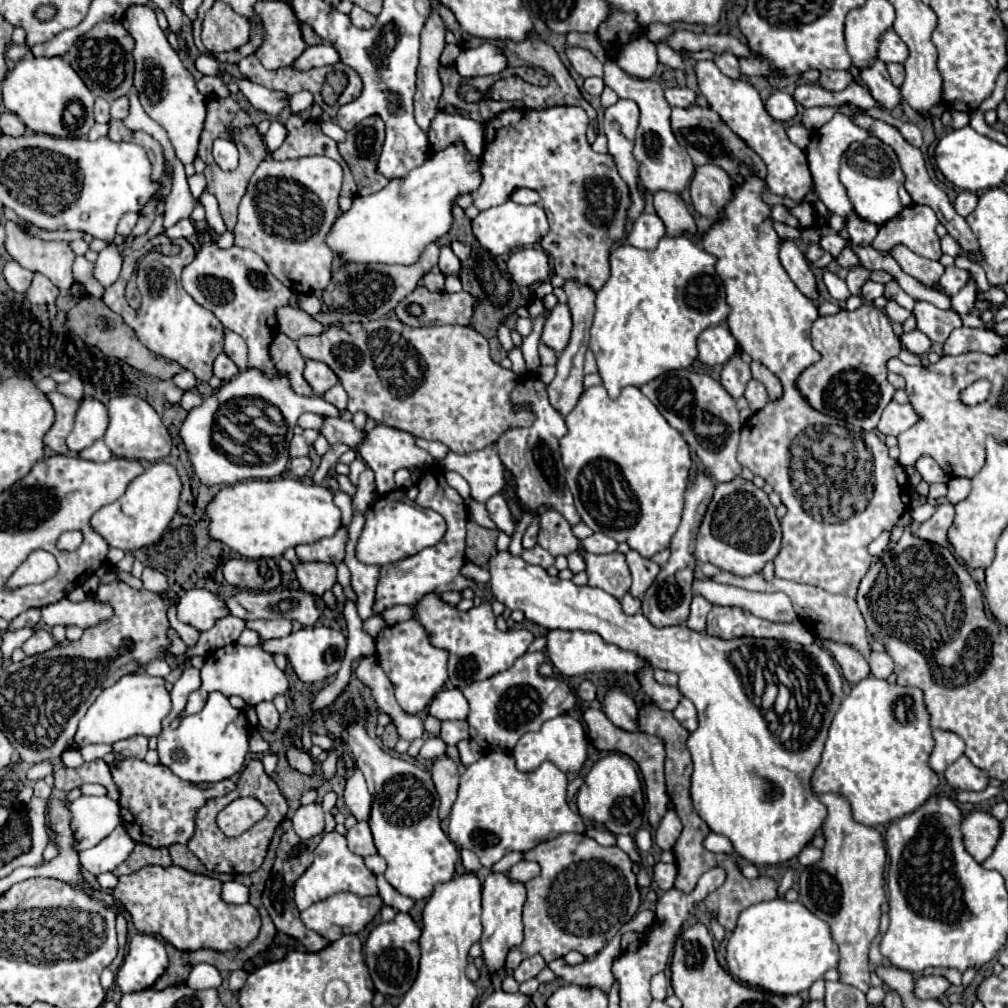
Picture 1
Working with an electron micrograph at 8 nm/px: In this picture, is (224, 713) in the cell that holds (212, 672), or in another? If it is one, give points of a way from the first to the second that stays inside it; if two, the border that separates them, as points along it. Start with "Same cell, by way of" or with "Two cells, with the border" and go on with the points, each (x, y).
Two cells, with the border (196, 714), (203, 710), (208, 696), (212, 692), (222, 693), (225, 697), (229, 698)

